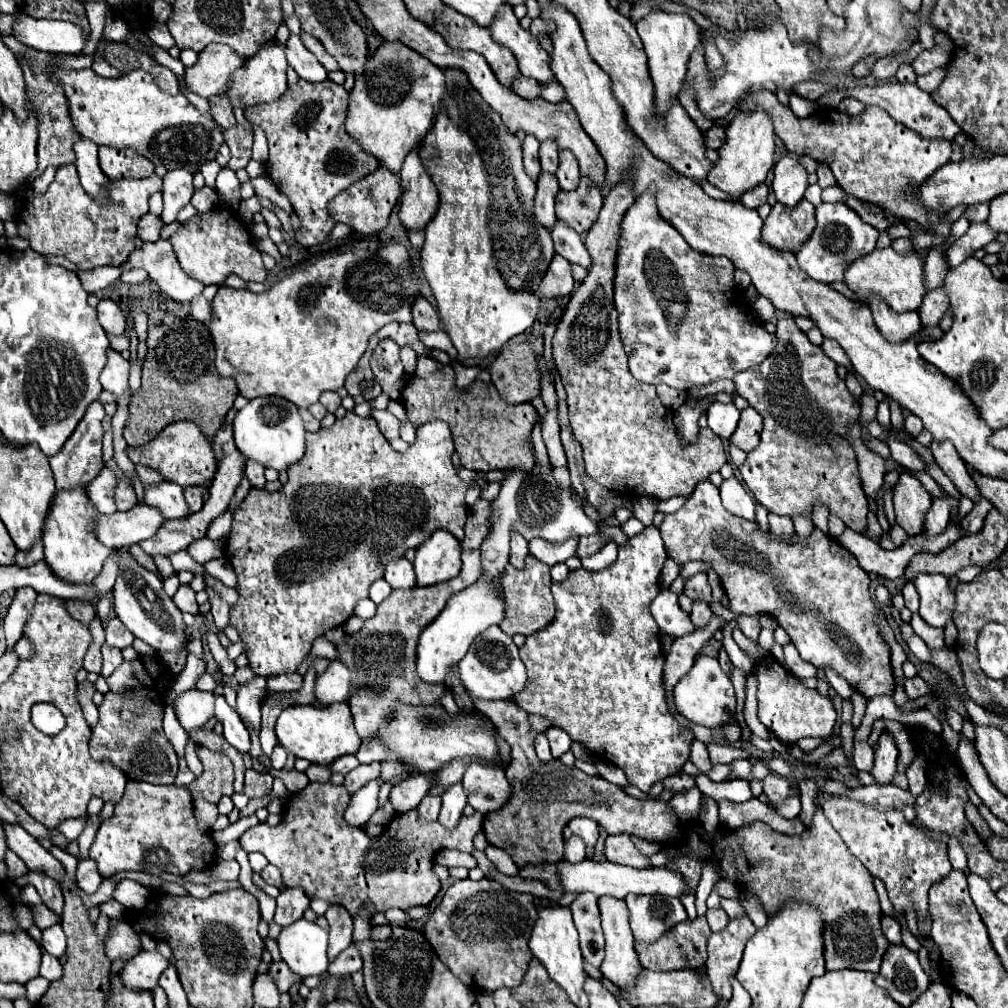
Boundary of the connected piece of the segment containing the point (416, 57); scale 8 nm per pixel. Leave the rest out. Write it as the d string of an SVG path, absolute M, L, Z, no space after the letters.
M385 41L377 53L367 59L363 75L355 77L345 129L363 145L365 153L379 159L381 167L399 173L407 153L411 153L431 129L443 97L445 77L439 67L403 43Z

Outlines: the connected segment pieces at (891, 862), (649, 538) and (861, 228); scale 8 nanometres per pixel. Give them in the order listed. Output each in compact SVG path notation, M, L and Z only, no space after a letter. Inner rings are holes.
M835 795L823 803L823 813L841 835L849 851L871 871L873 877L879 877L885 883L895 911L915 911L917 921L927 917L929 887L943 881L943 877L951 873L947 845L929 839L923 829L909 825L897 809L877 811L865 803Z
M651 525L619 547L619 555L613 565L601 571L577 569L569 573L567 581L553 583L551 593L557 607L555 619L541 631L529 635L525 645L519 649L529 679L523 693L517 693L513 699L515 705L527 713L547 717L557 727L565 729L569 737L585 745L591 755L623 769L627 781L645 793L649 793L653 783L683 769L695 739L691 729L673 719L665 703L665 653L661 649L661 631L649 611L651 599L655 599L661 591L659 573L665 559L667 553L659 529Z
M821 203L817 209L817 227L807 243L799 247L797 261L799 267L809 273L815 281L821 283L833 283L843 279L843 271L861 255L867 255L875 249L875 241L879 237L879 231L871 227L869 223L861 221L861 217L849 209L845 203Z

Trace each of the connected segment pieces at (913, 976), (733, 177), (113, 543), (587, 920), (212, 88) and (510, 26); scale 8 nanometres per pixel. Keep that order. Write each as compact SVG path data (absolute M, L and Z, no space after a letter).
M889 945L875 983L885 987L895 1003L909 1007L929 987L931 979L923 971L917 953L905 945Z
M755 109L755 113L741 111L733 117L733 121L727 127L725 143L717 149L719 161L711 167L707 173L707 181L721 189L723 193L739 199L745 191L755 189L761 185L773 167L773 155L775 155L775 133L771 117L763 109Z
M135 505L129 511L115 511L113 515L95 517L95 537L111 549L129 547L147 537L153 537L163 525L163 517L149 505Z
M581 893L569 907L573 911L573 923L579 931L583 959L599 967L605 951L603 951L603 931L601 931L597 897L593 893Z
M211 43L201 53L195 65L185 67L185 85L191 93L211 97L227 89L229 73L243 65L245 59L237 57L227 45Z
M505 7L495 25L491 25L489 29L493 31L493 39L497 43L507 45L513 51L525 77L531 77L539 83L555 81L555 75L549 69L549 53L537 41L533 41L529 31L519 25L511 7Z

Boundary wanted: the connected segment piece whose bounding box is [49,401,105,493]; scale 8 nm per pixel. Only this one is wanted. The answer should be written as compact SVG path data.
M93 401L89 405L83 421L79 421L75 433L71 433L71 437L67 439L67 445L63 445L59 455L49 457L49 465L51 465L51 471L55 475L57 493L63 493L63 489L75 489L79 485L85 487L87 483L91 483L99 475L99 471L103 467L103 461L101 461L101 441L103 441L101 421L103 421L103 417L105 417L103 403Z

